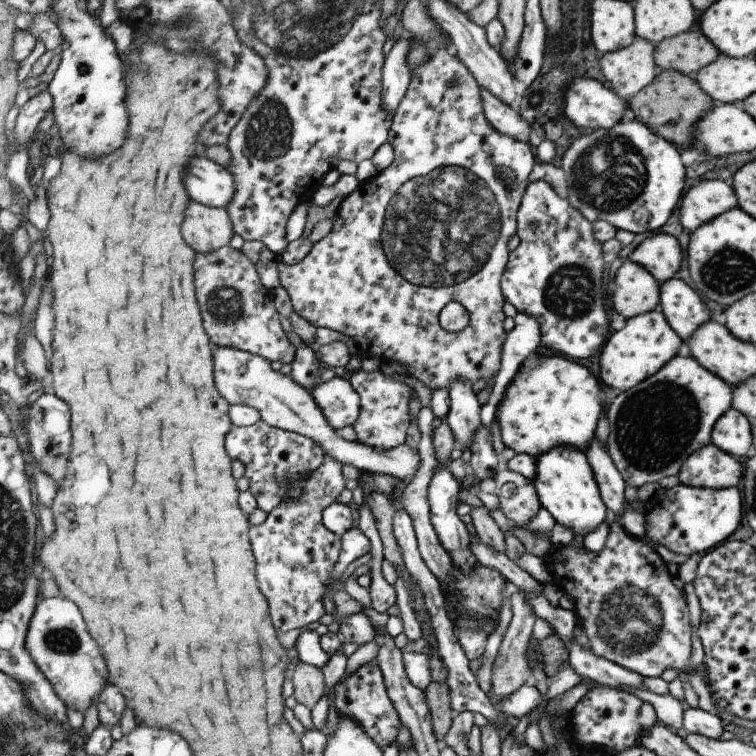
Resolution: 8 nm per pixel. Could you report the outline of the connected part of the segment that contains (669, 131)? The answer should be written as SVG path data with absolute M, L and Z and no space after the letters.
M673 69L662 70L649 86L629 99L635 118L650 126L651 130L668 139L679 148L692 148L692 126L713 108L713 100L701 89L692 76L682 75Z

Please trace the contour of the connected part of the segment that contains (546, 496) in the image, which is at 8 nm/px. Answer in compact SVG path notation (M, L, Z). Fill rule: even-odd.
M564 446L551 449L537 457L535 486L543 508L555 517L558 524L573 530L576 538L587 536L607 518L607 506L602 498L596 472L585 451Z

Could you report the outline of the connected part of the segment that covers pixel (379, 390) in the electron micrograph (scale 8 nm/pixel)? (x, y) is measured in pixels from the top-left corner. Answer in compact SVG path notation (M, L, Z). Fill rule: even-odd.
M359 368L353 372L349 381L356 387L362 402L359 418L354 424L357 441L383 452L405 444L412 423L411 388L407 384L391 380L383 368L369 374Z

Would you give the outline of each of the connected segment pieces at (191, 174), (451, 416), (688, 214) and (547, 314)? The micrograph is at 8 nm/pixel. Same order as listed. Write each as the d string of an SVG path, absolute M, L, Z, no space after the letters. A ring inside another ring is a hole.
M197 156L185 172L185 188L189 196L201 204L226 208L235 198L236 178L227 167L205 156Z
M458 379L450 388L452 403L446 422L459 450L471 450L475 435L482 426L482 405L471 384L472 382Z
M701 180L681 197L678 219L690 233L737 207L735 193L722 180Z
M545 180L532 181L528 184L518 213L519 246L511 251L507 270L502 278L502 290L507 301L519 313L533 315L541 323L543 346L561 352L575 360L585 360L600 353L608 342L611 328L605 298L603 298L603 270L609 261L594 234L592 223L581 211L574 207L567 198L561 198Z

